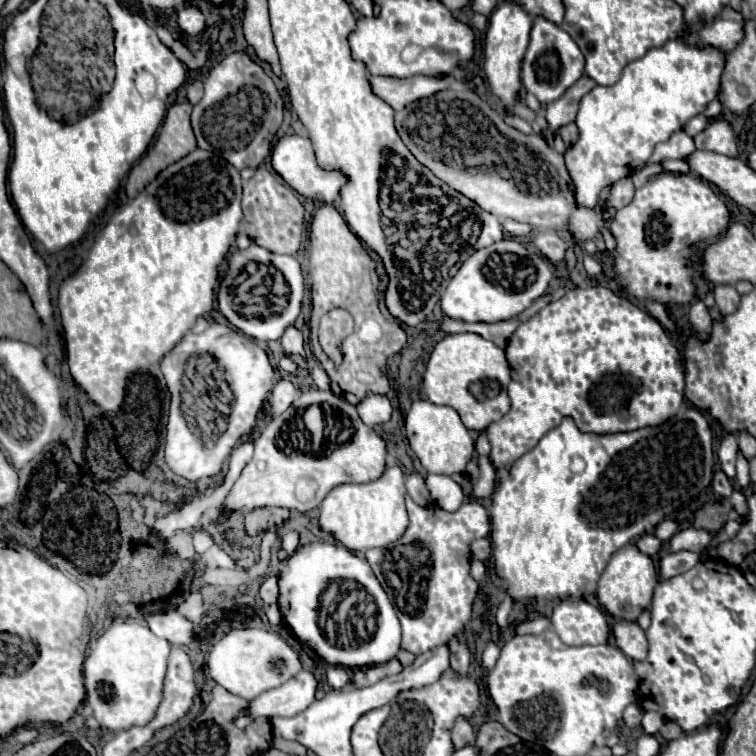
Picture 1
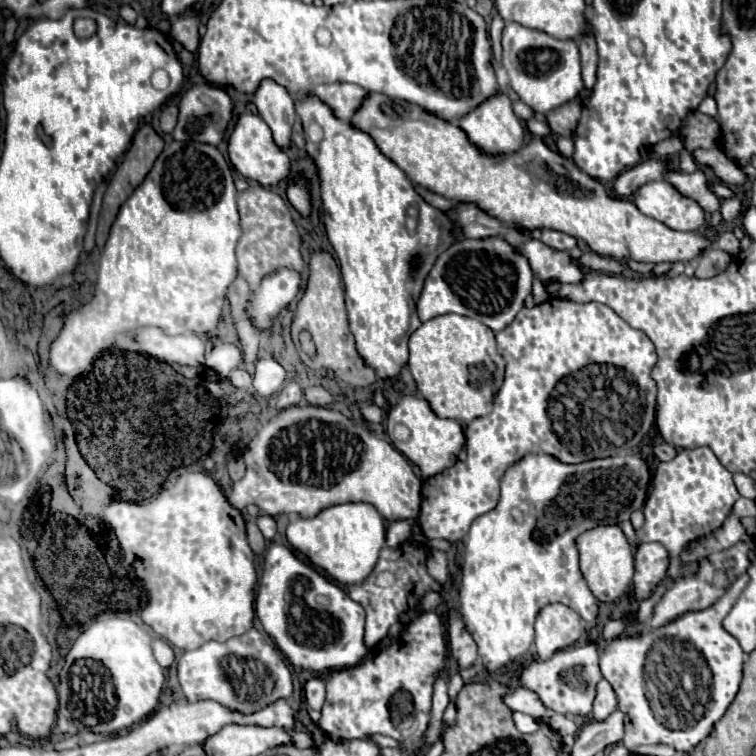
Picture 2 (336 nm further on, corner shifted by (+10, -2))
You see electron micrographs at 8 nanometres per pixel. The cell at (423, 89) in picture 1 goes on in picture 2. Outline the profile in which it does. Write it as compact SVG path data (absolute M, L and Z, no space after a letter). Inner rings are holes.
M332 83L332 85L318 85L308 91L308 95L314 95L326 103L334 115L342 121L350 121L360 103L366 97L366 91L352 83Z

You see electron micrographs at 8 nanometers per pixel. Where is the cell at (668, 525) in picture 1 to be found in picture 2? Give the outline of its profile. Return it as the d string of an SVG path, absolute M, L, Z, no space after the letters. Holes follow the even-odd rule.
M708 447L678 451L672 461L660 461L654 471L652 491L646 497L646 507L642 509L644 525L636 529L636 537L640 543L658 541L666 547L670 555L670 565L666 569L668 581L674 581L682 573L694 575L694 571L698 571L698 561L682 563L680 553L688 543L718 529L738 499L740 493L734 487L732 473L722 467L722 463Z

